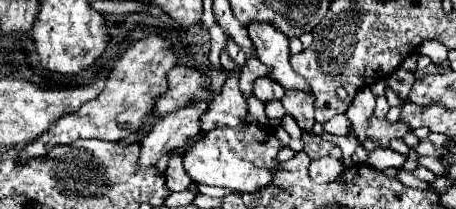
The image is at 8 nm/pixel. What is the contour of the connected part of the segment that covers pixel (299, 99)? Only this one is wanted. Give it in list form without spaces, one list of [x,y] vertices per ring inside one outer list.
[[[289,89],[283,97],[285,111],[293,115],[301,129],[311,129],[315,123],[315,97],[311,93],[297,93],[297,89]]]

